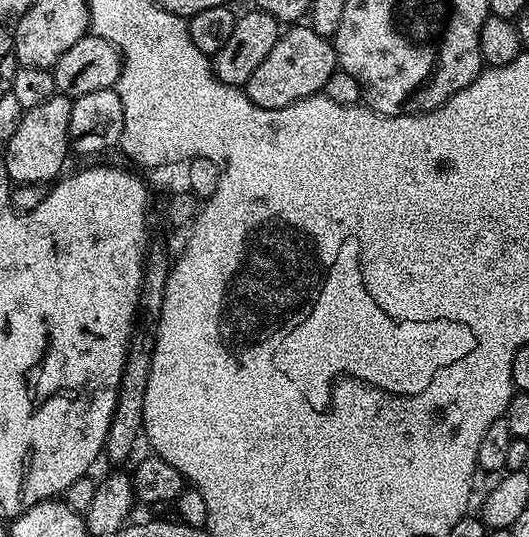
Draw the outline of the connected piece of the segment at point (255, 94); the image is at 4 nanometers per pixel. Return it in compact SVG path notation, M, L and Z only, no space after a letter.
M294 23L287 29L290 30L279 36L276 47L268 51L264 63L252 71L252 79L248 79L244 86L246 97L256 103L256 107L283 109L305 97L321 94L324 83L328 83L338 68L338 56L331 38L316 35L316 31L306 23Z

